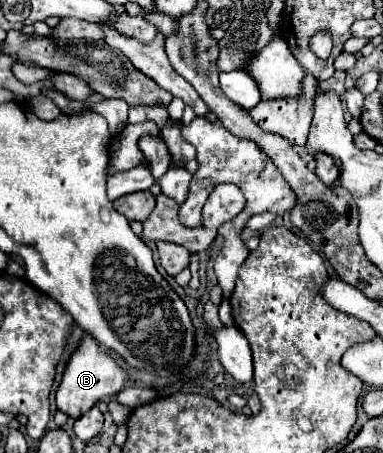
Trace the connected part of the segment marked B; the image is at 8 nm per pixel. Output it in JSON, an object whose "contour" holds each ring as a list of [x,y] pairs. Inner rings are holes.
{"contour":[[[88,335],[82,339],[80,347],[76,349],[76,353],[70,357],[68,365],[66,365],[66,371],[64,371],[64,377],[62,377],[62,383],[56,391],[56,405],[58,405],[58,411],[66,413],[68,417],[72,419],[78,419],[82,417],[90,407],[94,407],[98,401],[106,399],[106,397],[112,397],[116,395],[122,387],[126,387],[130,381],[126,377],[126,371],[120,369],[116,365],[116,361],[106,355],[98,343],[94,339],[90,339]]]}

